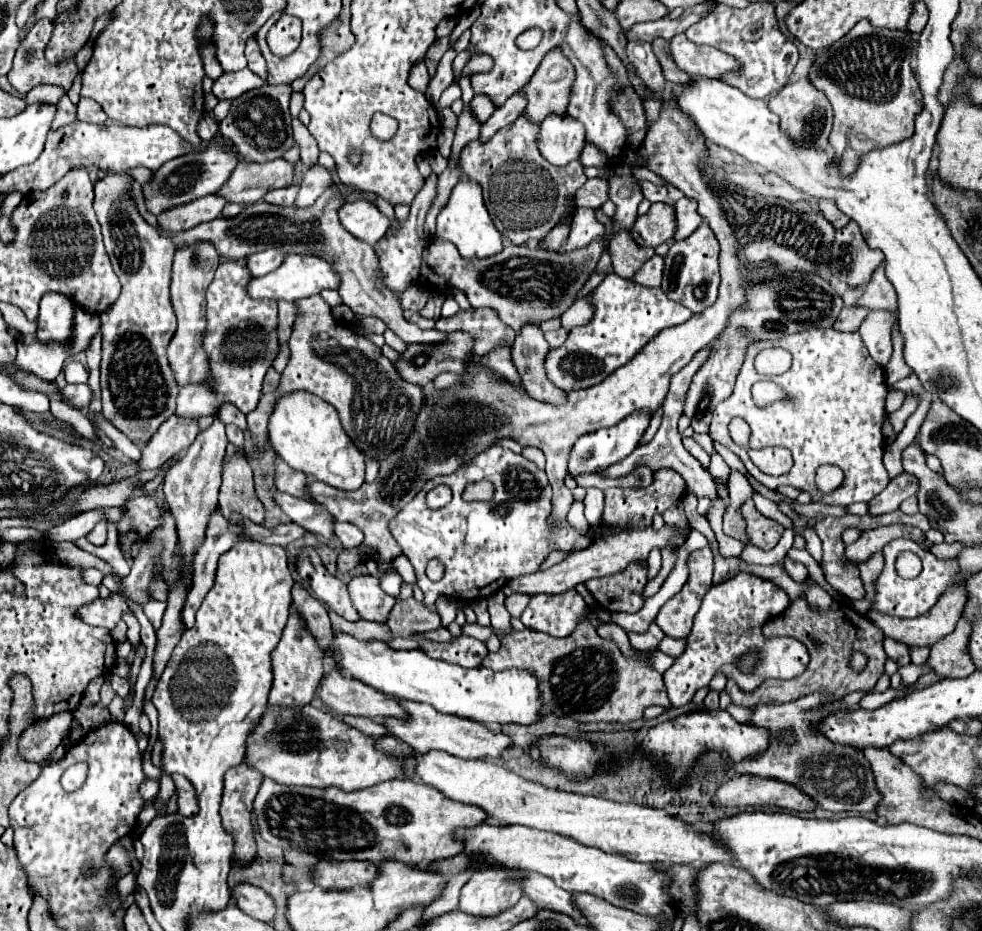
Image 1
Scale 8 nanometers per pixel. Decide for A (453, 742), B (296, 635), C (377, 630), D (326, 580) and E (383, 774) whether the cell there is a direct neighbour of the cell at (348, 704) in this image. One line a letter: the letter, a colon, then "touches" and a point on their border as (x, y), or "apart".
A: touches (399, 718)
B: touches (318, 686)
C: apart
D: apart
E: touches (329, 711)

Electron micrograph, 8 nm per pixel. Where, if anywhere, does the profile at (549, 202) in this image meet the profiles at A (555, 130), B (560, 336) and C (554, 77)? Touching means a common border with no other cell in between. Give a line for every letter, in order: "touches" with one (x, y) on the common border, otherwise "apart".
A: touches (545, 158)
B: apart
C: touches (529, 119)

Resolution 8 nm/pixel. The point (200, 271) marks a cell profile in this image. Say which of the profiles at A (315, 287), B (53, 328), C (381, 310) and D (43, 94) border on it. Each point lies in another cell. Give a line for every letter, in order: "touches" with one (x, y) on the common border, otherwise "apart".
A: apart
B: apart
C: touches (204, 241)
D: apart

